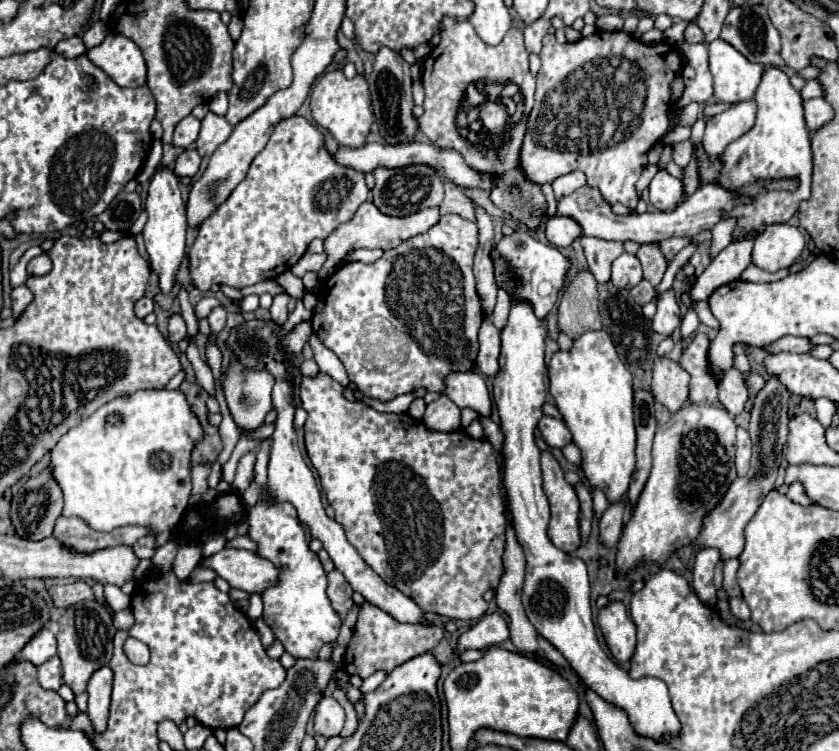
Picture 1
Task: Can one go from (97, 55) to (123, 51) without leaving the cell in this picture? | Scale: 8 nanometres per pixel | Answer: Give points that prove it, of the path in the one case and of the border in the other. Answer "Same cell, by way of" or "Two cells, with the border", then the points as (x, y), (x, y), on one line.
Same cell, by way of (116, 58)

